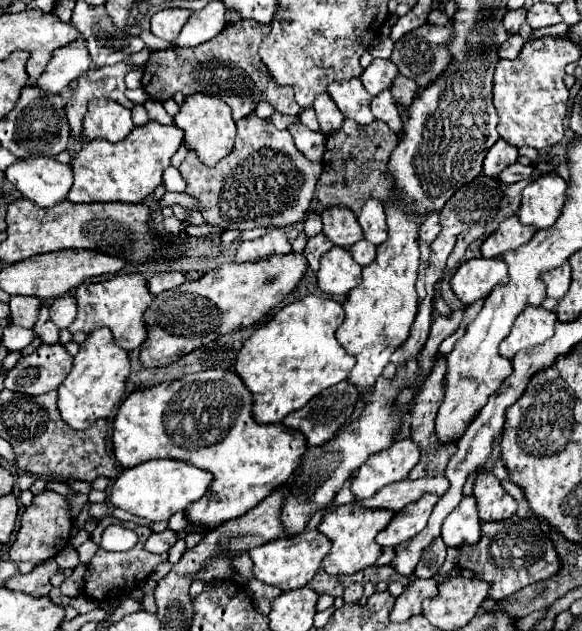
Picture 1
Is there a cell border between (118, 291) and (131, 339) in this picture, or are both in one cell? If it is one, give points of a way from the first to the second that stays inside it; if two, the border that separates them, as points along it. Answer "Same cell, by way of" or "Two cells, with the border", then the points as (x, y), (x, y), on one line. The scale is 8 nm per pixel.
Same cell, by way of (133, 313)

